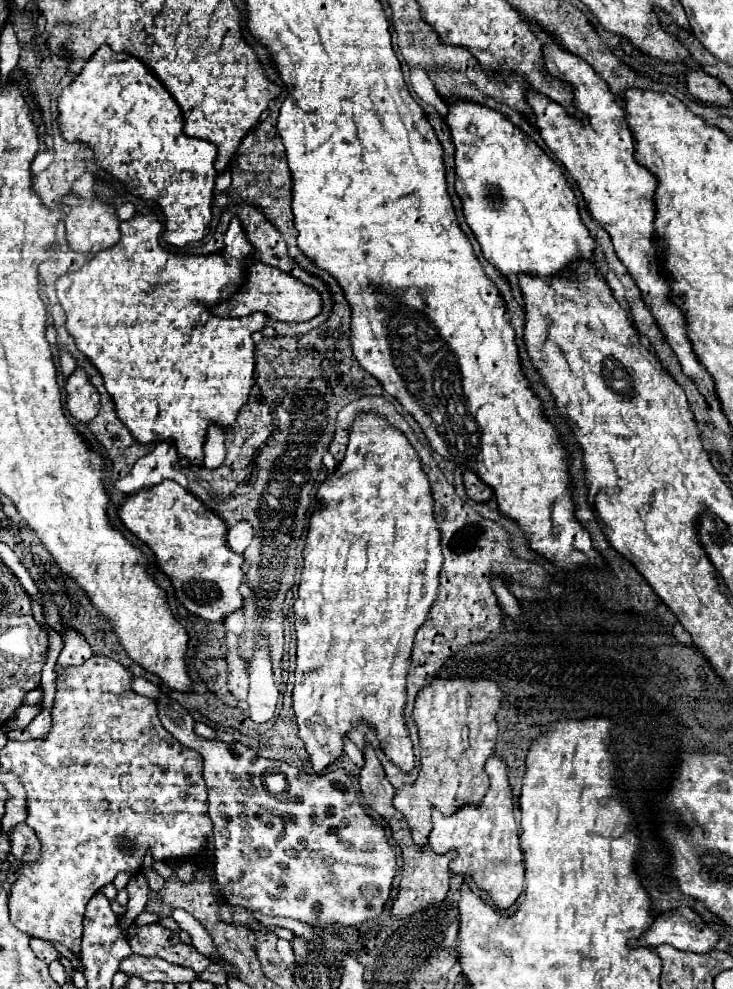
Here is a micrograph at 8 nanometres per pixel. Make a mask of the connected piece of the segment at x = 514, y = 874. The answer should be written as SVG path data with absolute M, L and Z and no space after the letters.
M491 755L485 765L490 787L478 805L462 805L456 813L444 817L438 809L432 809L430 845L436 853L456 851L470 857L470 865L462 871L474 877L476 885L490 893L492 901L500 909L508 909L524 891L524 863L518 845L518 823L514 817L514 797L508 783L508 765L500 755Z

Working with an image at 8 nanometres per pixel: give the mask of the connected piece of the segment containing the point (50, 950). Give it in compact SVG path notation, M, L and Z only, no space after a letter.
M32 939L30 945L32 945L32 951L34 951L42 961L46 961L46 963L52 963L54 959L60 959L60 957L62 957L62 955L58 953L58 949L56 949L54 945L48 945L46 941Z

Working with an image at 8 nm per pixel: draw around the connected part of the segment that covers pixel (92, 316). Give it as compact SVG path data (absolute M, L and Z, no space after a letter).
M154 213L134 215L132 219L122 221L120 233L122 233L122 237L116 245L96 253L94 259L88 261L82 269L78 269L74 273L66 273L56 281L56 295L58 295L58 301L64 309L64 313L66 313L66 329L74 337L78 349L102 373L104 387L116 403L116 413L118 413L120 421L130 429L130 433L142 443L158 443L158 441L164 441L164 439L174 439L178 455L186 457L192 465L200 465L202 457L204 457L202 445L204 445L204 437L206 437L206 427L210 423L216 423L220 427L234 425L236 415L242 409L242 405L246 403L246 399L250 395L250 387L254 385L254 341L252 341L252 333L262 331L262 327L266 325L266 321L270 317L264 317L264 313L252 313L252 315L238 317L238 319L222 319L222 317L216 317L214 313L210 313L212 305L228 301L228 297L232 297L232 293L236 293L236 289L240 289L240 285L244 285L244 269L248 269L248 263L254 261L254 247L248 241L248 235L246 235L238 217L232 217L232 221L228 225L228 231L224 235L224 249L216 251L216 253L208 253L208 255L184 255L184 253L172 253L172 251L164 249L158 241L160 233L162 233L162 225L160 225L160 221L156 219Z

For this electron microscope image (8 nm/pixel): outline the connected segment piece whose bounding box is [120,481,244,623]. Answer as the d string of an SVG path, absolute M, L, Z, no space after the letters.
M162 481L156 487L134 493L120 507L120 519L132 533L150 545L160 569L172 579L176 597L190 613L222 623L230 613L242 609L238 587L244 581L244 557L226 545L228 527L222 517L186 487L176 481Z

